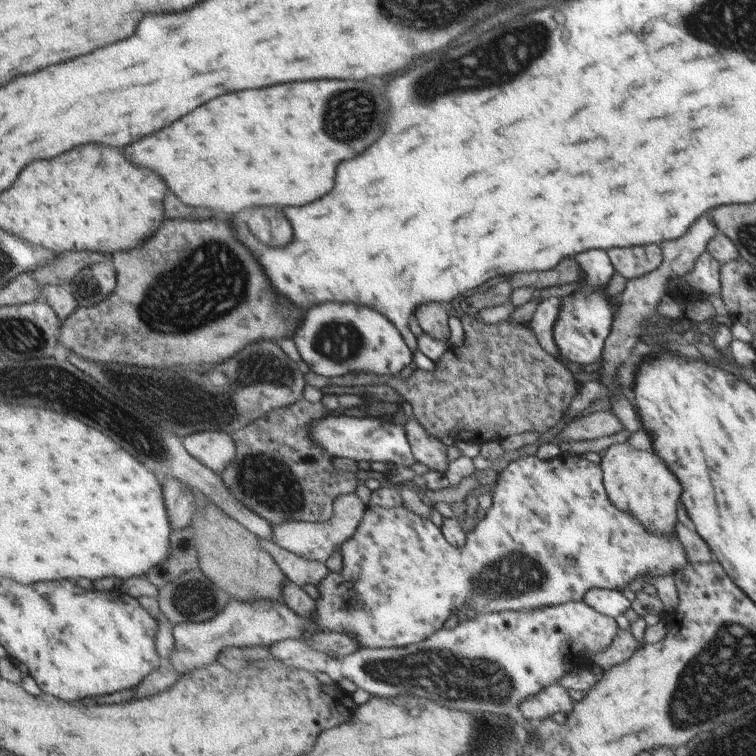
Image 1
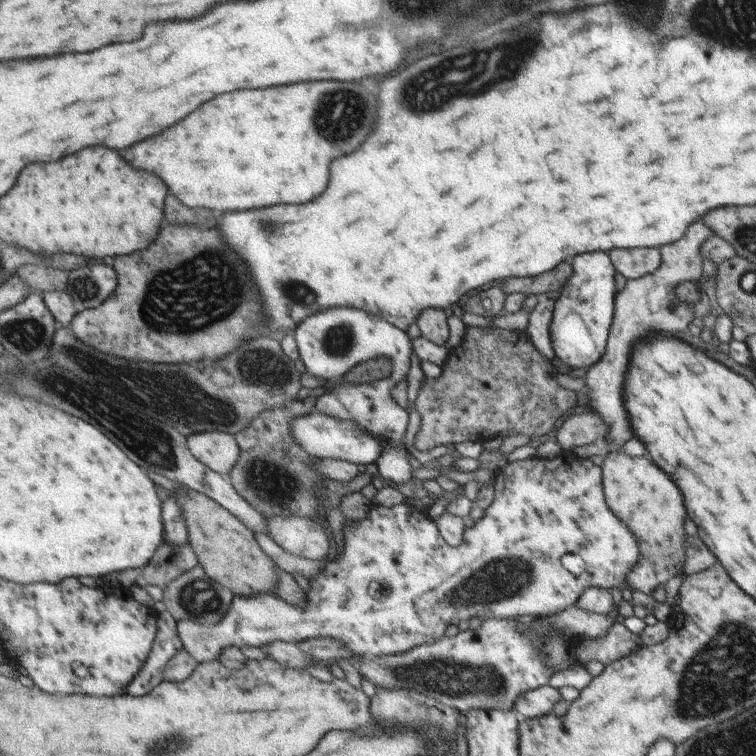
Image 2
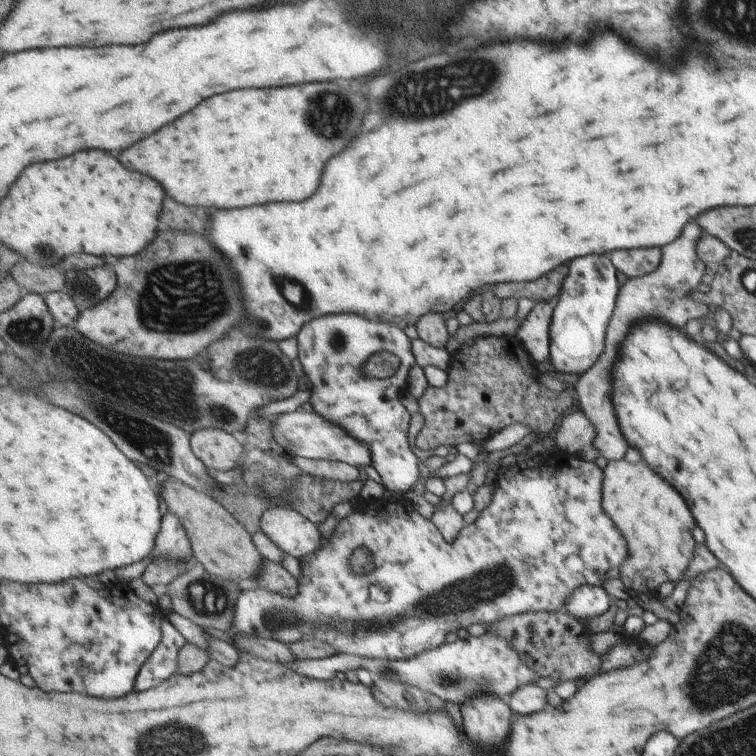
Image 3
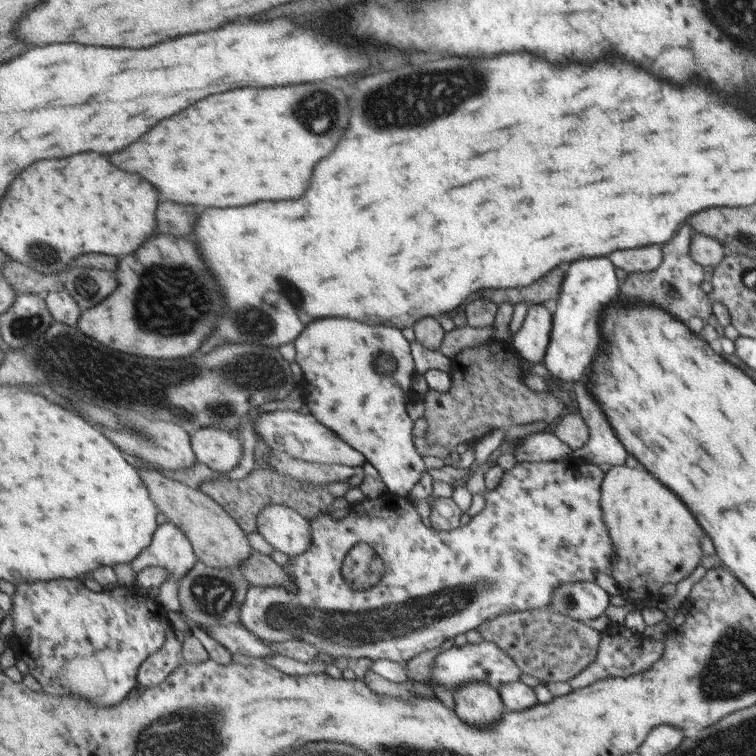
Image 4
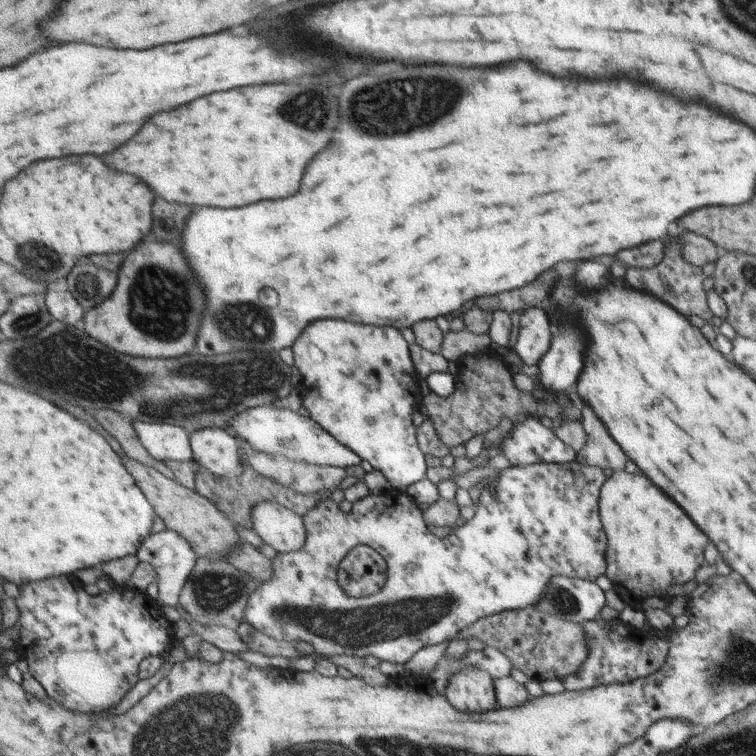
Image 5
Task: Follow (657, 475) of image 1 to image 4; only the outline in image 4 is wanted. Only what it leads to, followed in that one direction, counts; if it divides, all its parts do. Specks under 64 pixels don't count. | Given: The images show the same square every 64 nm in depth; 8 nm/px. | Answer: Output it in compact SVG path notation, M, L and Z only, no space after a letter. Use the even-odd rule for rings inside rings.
M611 466L608 480L603 481L604 512L608 512L608 524L612 524L612 532L616 532L616 544L620 544L620 556L612 560L612 578L630 604L640 610L656 608L668 597L664 595L664 588L668 588L668 584L680 584L681 581L688 580L696 572L696 568L700 568L700 561L706 555L700 542L704 530L700 528L694 514L690 514L688 508L682 504L682 500L644 468Z

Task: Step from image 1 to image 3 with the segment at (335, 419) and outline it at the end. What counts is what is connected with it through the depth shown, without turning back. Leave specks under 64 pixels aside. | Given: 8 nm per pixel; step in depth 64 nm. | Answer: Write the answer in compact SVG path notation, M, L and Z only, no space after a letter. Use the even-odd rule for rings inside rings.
M298 410L280 414L274 420L274 438L295 457L307 459L342 461L352 466L370 466L372 453L364 442L358 442L348 432L344 432L342 426L332 424L324 416L320 416L315 410L306 412Z

